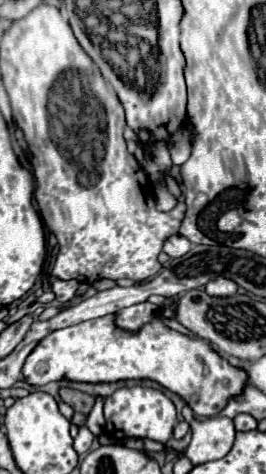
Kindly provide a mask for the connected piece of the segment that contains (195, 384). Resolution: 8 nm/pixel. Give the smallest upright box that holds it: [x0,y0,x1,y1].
[22,314,248,418]

